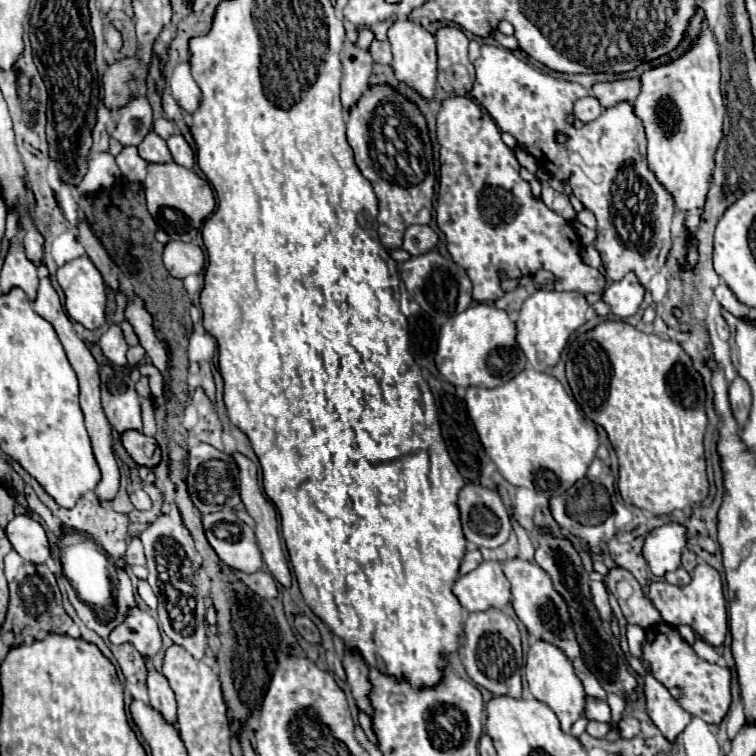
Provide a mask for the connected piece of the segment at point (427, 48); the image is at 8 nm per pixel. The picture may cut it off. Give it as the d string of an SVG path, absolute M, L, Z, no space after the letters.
M402 18L394 20L394 24L388 28L388 42L392 44L392 68L398 80L406 82L410 88L418 90L424 98L432 98L436 90L436 42L434 36L424 30L420 24Z

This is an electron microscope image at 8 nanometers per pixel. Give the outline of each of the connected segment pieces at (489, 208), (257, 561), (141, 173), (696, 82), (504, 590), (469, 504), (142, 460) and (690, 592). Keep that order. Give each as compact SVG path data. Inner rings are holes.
M450 96L442 102L436 128L440 142L436 222L446 234L452 260L470 276L476 302L494 302L504 296L500 272L520 278L544 268L554 274L558 291L588 294L606 288L604 274L584 264L580 238L572 222L552 212L530 192L530 184L520 178L520 164L502 142L500 130L488 112L466 96Z
M240 522L240 540L218 540L212 526L206 528L206 536L220 560L230 568L240 572L258 572L262 568L262 554L250 526Z
M134 146L124 148L116 156L116 164L118 164L122 176L126 180L130 180L130 182L142 182L146 178L146 166L148 166L148 162L138 156L138 150Z
M706 26L702 30L702 36L694 44L694 48L684 54L682 58L662 66L662 68L652 68L640 76L640 94L632 102L634 114L642 120L646 138L648 138L648 168L654 172L658 182L672 194L676 208L684 216L684 228L688 232L686 240L686 258L682 264L682 270L692 270L698 262L698 242L694 238L694 232L700 224L700 218L704 214L704 204L706 204L706 194L712 186L712 172L714 172L714 154L716 148L724 136L722 126L724 126L724 98L720 90L720 66L718 66L718 50L714 44L714 34Z
M482 562L470 574L460 576L452 592L468 612L504 608L510 602L510 582L500 562Z
M466 484L458 494L458 510L468 542L478 548L498 548L508 540L512 522L496 492L480 484Z
M128 430L126 434L122 434L122 442L126 452L132 456L132 460L138 466L146 466L146 468L156 468L160 464L160 446L154 438L138 432L138 430Z
M700 562L692 572L690 584L686 584L686 586L674 586L664 580L652 582L650 590L648 590L648 598L654 602L654 606L658 608L664 622L670 622L674 626L686 624L694 632L698 632L704 642L708 642L712 646L722 646L722 642L728 634L728 614L726 614L722 580L720 580L720 574L712 566Z

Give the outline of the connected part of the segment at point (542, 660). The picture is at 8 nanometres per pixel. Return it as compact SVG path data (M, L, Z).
M534 642L528 650L528 658L526 658L526 680L528 680L528 688L530 694L548 704L554 714L560 720L560 726L564 732L570 732L572 724L582 716L584 712L584 704L586 704L586 692L584 686L580 682L580 678L574 674L574 668L570 666L570 660L566 658L566 654L562 654L562 650L558 650L556 646L550 646L548 642Z

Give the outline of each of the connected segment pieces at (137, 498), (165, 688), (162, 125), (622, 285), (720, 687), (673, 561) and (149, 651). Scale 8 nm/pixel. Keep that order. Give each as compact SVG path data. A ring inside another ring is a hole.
M136 488L136 490L130 494L130 502L134 504L136 510L150 510L150 506L152 506L148 494L146 494L142 488Z
M146 662L150 674L148 674L148 694L150 694L150 706L154 710L158 710L162 714L162 718L168 724L176 724L178 716L176 716L176 700L174 700L174 692L170 688L170 684L166 682L166 678L154 670L152 662Z
M160 118L160 120L154 120L154 132L160 134L160 138L170 138L174 134L174 122L172 120L166 120L166 118Z
M628 272L622 280L612 282L604 290L602 300L610 304L612 314L616 314L618 318L624 320L624 318L636 314L636 310L640 308L640 304L644 300L644 286L640 284L640 280L634 272Z
M658 624L658 626L654 626L654 628L648 630L648 640L646 640L646 644L644 644L644 660L650 664L650 670L652 670L654 678L656 678L658 682L662 682L662 684L674 694L674 698L678 698L680 706L682 706L686 712L690 712L692 716L702 718L702 720L708 722L708 724L720 724L722 718L726 716L726 712L728 712L728 708L730 708L730 700L732 700L732 698L730 698L730 678L732 678L730 670L728 670L728 668L722 668L722 666L718 666L718 664L710 664L710 662L702 660L702 658L692 650L692 646L686 644L686 642L682 640L682 636L680 636L672 626L668 626L668 624ZM654 628L666 628L666 632L664 632L664 634L652 634Z
M668 524L654 528L644 542L642 554L650 572L662 578L680 566L680 556L686 546L686 528L680 524Z
M132 608L126 620L112 630L110 642L114 644L130 642L146 658L154 658L154 654L162 648L162 636L156 620L140 608Z

